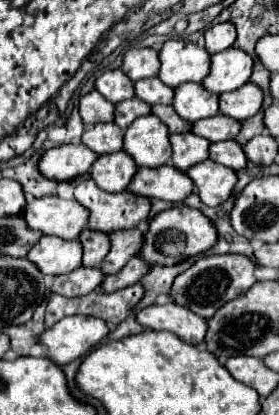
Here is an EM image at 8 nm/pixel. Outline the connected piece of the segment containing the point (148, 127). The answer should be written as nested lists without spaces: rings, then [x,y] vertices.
[[[153,114],[137,118],[123,132],[123,150],[141,168],[159,168],[169,162],[169,132],[167,126]]]

